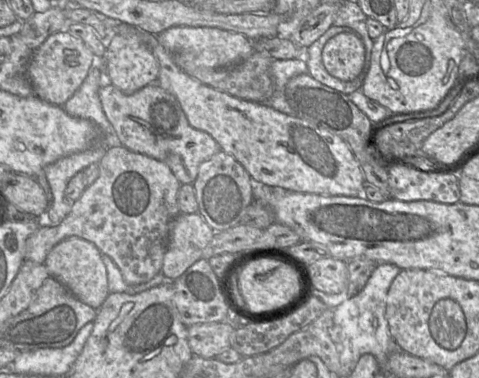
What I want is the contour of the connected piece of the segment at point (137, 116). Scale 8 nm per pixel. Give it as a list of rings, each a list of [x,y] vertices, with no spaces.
[[[105,81],[99,98],[120,145],[164,162],[181,184],[193,184],[200,164],[221,150],[211,135],[190,126],[177,99],[157,83],[125,94]]]

